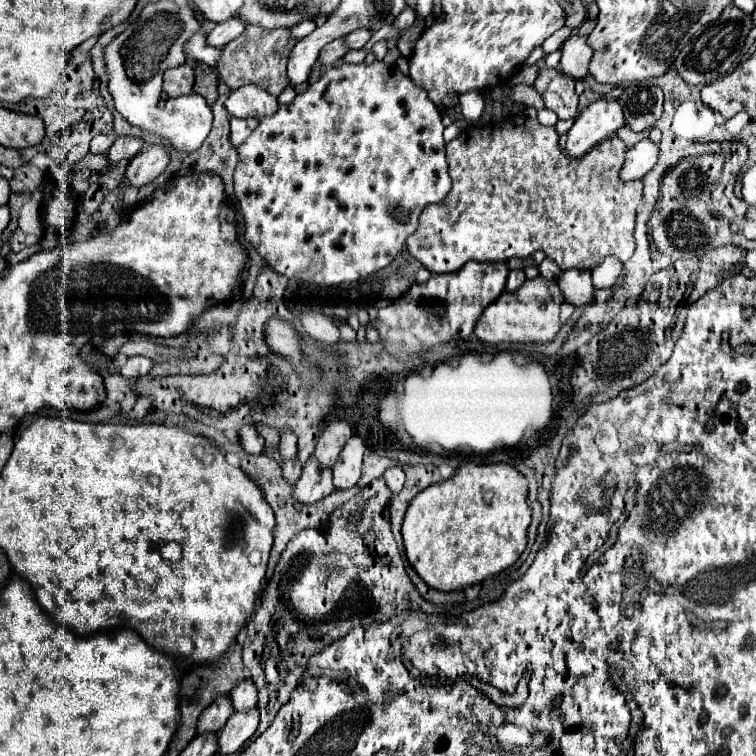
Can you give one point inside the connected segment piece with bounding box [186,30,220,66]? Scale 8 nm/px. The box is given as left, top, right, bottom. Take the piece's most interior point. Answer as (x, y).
(196, 47)

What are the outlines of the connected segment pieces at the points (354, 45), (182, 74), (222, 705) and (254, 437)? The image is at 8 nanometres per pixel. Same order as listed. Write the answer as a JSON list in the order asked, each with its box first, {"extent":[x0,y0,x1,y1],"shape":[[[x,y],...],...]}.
[{"extent":[346,28,374,50],"shape":[[[358,28],[358,30],[354,30],[352,34],[346,36],[346,46],[348,46],[350,50],[358,50],[358,48],[362,48],[362,46],[370,40],[372,34],[374,34],[374,32],[368,30],[368,28]]]},{"extent":[164,64,194,98],"shape":[[[190,64],[168,68],[164,72],[164,94],[170,98],[190,94],[192,84],[194,84],[194,68]]]},{"extent":[196,696,232,734],"shape":[[[218,696],[198,718],[198,726],[196,726],[196,732],[198,734],[204,734],[204,732],[218,732],[228,716],[232,714],[232,704],[228,700],[228,696]]]},{"extent":[240,426,264,454],"shape":[[[244,426],[240,430],[240,446],[248,454],[262,454],[262,450],[264,450],[264,438],[256,432],[254,426]]]}]

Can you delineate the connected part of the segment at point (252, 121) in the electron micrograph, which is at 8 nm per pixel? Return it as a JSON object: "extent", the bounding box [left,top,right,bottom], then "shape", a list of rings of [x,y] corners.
{"extent":[230,118,258,146],"shape":[[[232,118],[230,120],[230,140],[234,146],[240,146],[252,130],[258,126],[258,118]]]}

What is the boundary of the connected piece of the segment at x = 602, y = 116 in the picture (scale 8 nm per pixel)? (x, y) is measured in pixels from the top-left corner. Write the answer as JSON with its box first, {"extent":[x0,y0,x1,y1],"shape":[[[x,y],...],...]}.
{"extent":[566,98,624,158],"shape":[[[598,98],[576,116],[574,126],[568,130],[566,152],[572,158],[580,158],[584,152],[588,152],[588,148],[610,138],[622,126],[624,114],[620,104],[616,100]]]}

